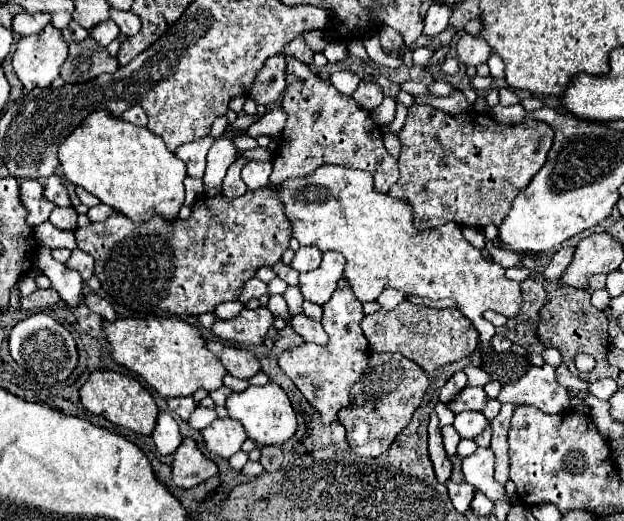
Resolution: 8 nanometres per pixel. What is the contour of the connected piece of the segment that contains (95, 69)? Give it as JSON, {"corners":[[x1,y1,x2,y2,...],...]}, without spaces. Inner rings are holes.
{"corners":[[91,36,81,42,69,44,69,56,65,64,59,68,61,78,69,84,89,82,105,72,115,72,119,68,117,58,113,58,107,48,99,46]]}

